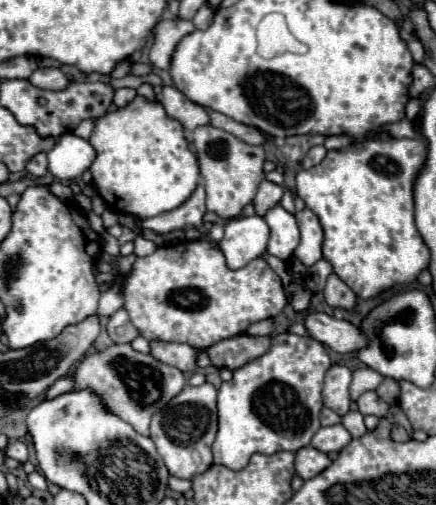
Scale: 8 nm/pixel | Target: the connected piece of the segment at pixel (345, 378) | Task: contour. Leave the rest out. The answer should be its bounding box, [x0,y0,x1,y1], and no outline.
[323,365,351,417]

